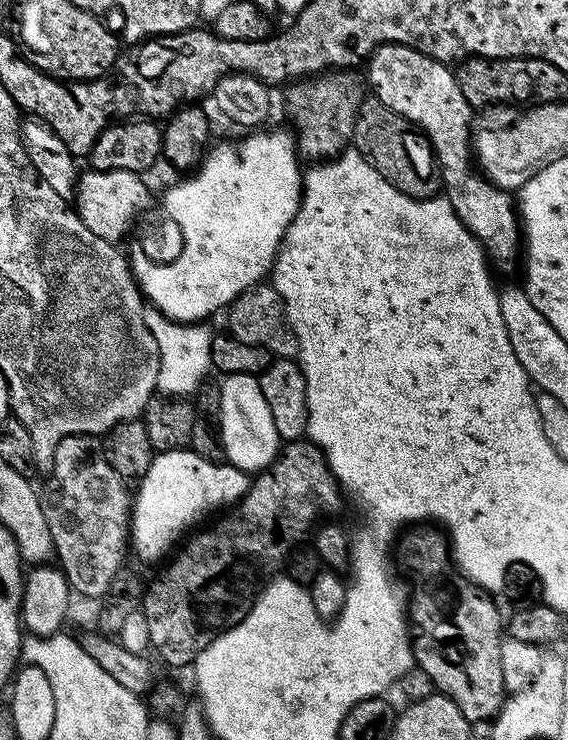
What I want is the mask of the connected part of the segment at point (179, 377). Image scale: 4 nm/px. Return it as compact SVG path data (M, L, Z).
M159 310L145 311L144 317L150 334L154 334L154 342L158 342L160 369L157 389L168 398L184 398L195 393L205 383L204 375L212 368L213 333L208 332L209 325L204 322L197 323L195 326L182 324L168 319Z

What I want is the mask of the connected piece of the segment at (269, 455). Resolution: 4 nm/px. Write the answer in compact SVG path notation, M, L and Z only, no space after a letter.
M234 374L224 376L220 390L220 421L222 422L222 442L224 443L224 460L241 468L249 474L259 474L276 459L282 441L278 430L274 430L274 417L270 414L270 406L266 406L266 398L262 398L262 386L257 377L250 374Z

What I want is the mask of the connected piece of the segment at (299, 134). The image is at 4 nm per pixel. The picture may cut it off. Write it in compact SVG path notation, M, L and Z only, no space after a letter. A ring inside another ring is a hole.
M329 70L287 85L284 100L292 119L290 128L296 138L296 151L305 161L323 162L349 147L356 134L360 104L366 99L366 84L358 73L356 70Z

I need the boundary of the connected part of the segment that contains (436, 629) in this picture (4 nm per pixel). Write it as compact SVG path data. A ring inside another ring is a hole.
M460 582L456 592L427 592L420 588L411 593L406 604L406 615L412 637L412 659L415 667L426 670L433 679L439 695L450 698L469 722L491 721L506 703L506 689L502 682L502 616L491 595L485 594L471 582Z

